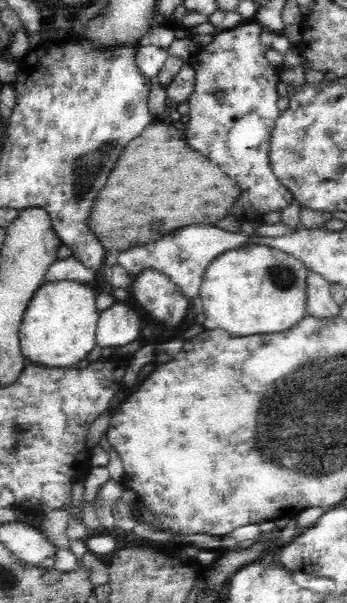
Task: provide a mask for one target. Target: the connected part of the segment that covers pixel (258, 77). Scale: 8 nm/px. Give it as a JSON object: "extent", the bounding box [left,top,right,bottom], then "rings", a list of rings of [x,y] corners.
{"extent":[186,20,292,227],"rings":[[[254,20],[213,34],[211,43],[198,50],[190,67],[195,76],[194,91],[187,99],[190,105],[190,123],[186,129],[186,141],[192,149],[200,151],[208,159],[212,159],[220,169],[232,177],[242,189],[240,199],[232,207],[232,215],[242,221],[247,227],[261,222],[266,213],[282,211],[292,203],[292,191],[276,178],[271,168],[272,133],[281,115],[278,109],[277,84],[280,82],[280,70],[266,59],[266,49],[260,42],[262,26]]]}

